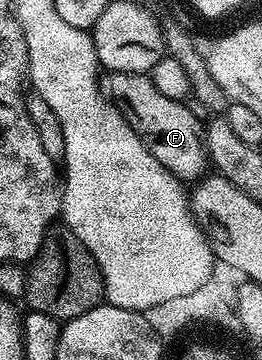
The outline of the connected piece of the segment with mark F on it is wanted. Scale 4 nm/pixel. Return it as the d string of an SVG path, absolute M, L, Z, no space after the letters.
M105 72L100 77L100 92L124 116L126 123L130 123L150 155L154 155L154 159L158 159L162 167L172 172L173 177L196 179L205 172L204 161L206 165L209 156L204 147L202 121L187 109L184 101L175 101L162 95L162 91L154 87L149 74Z

